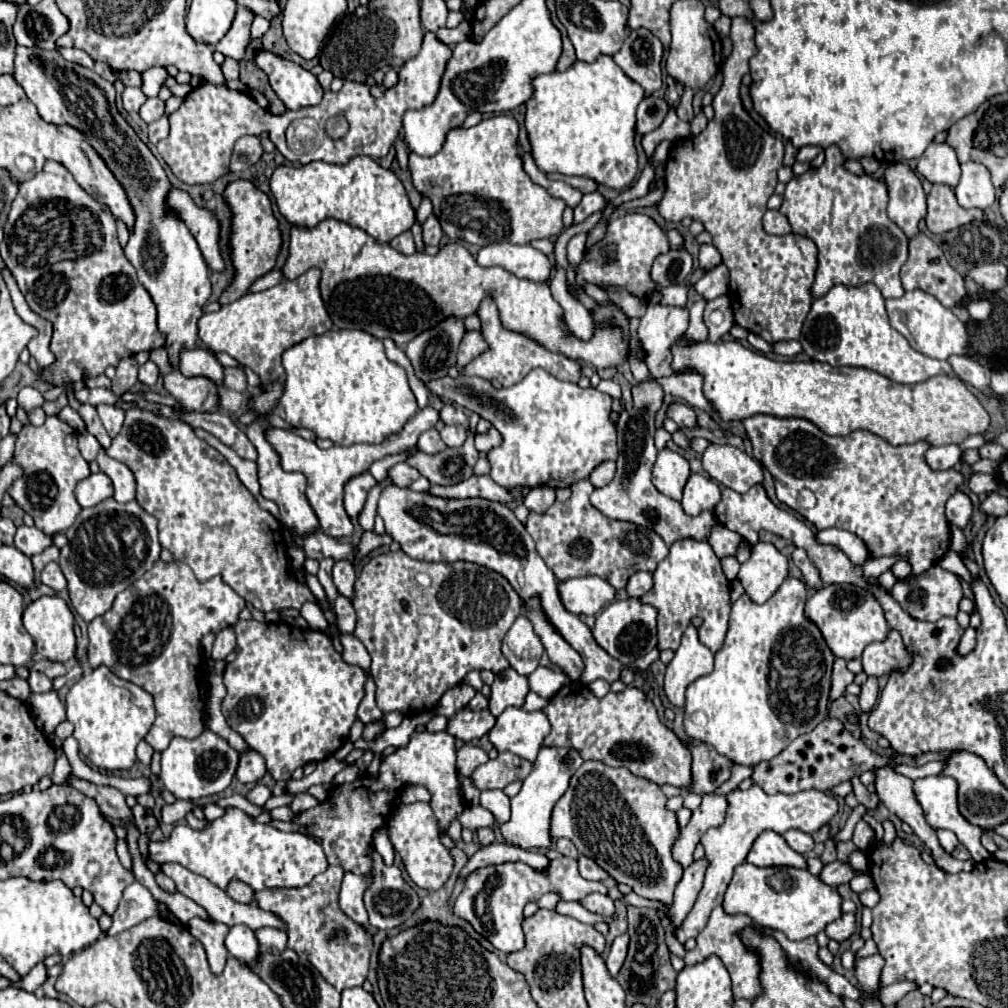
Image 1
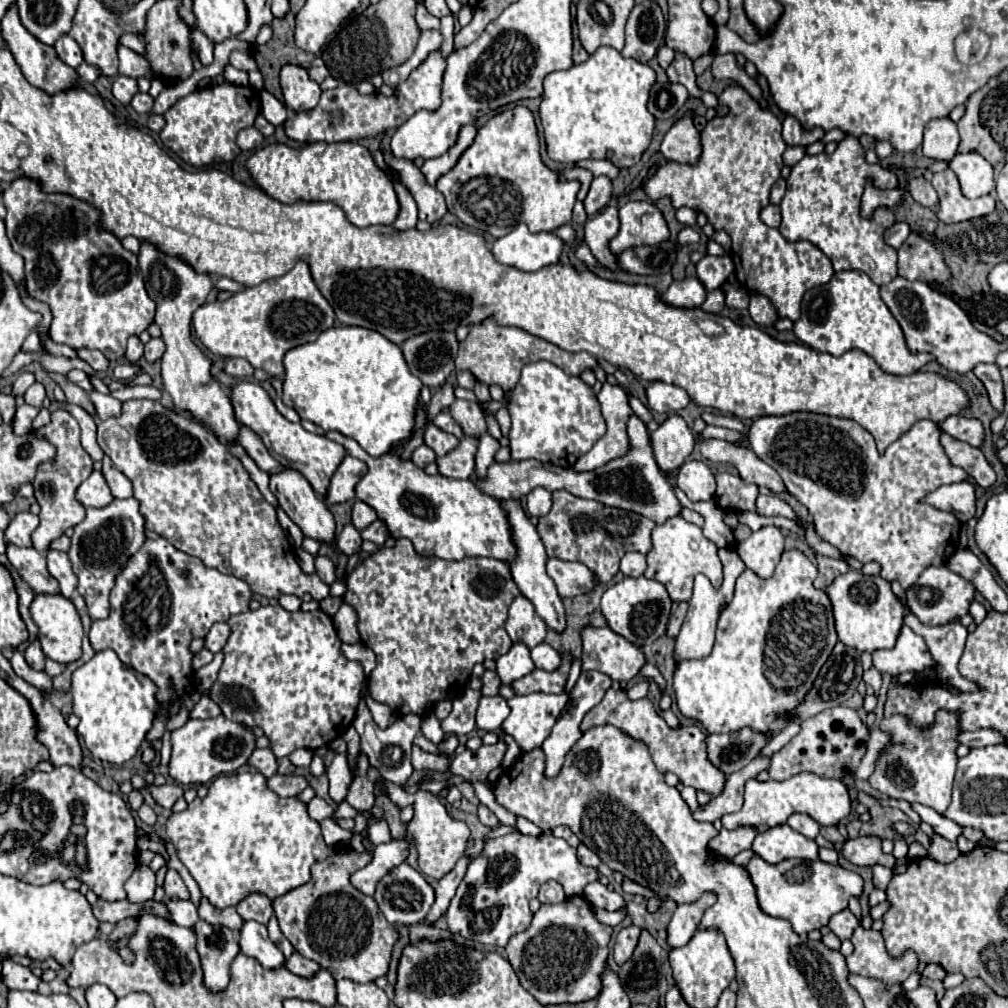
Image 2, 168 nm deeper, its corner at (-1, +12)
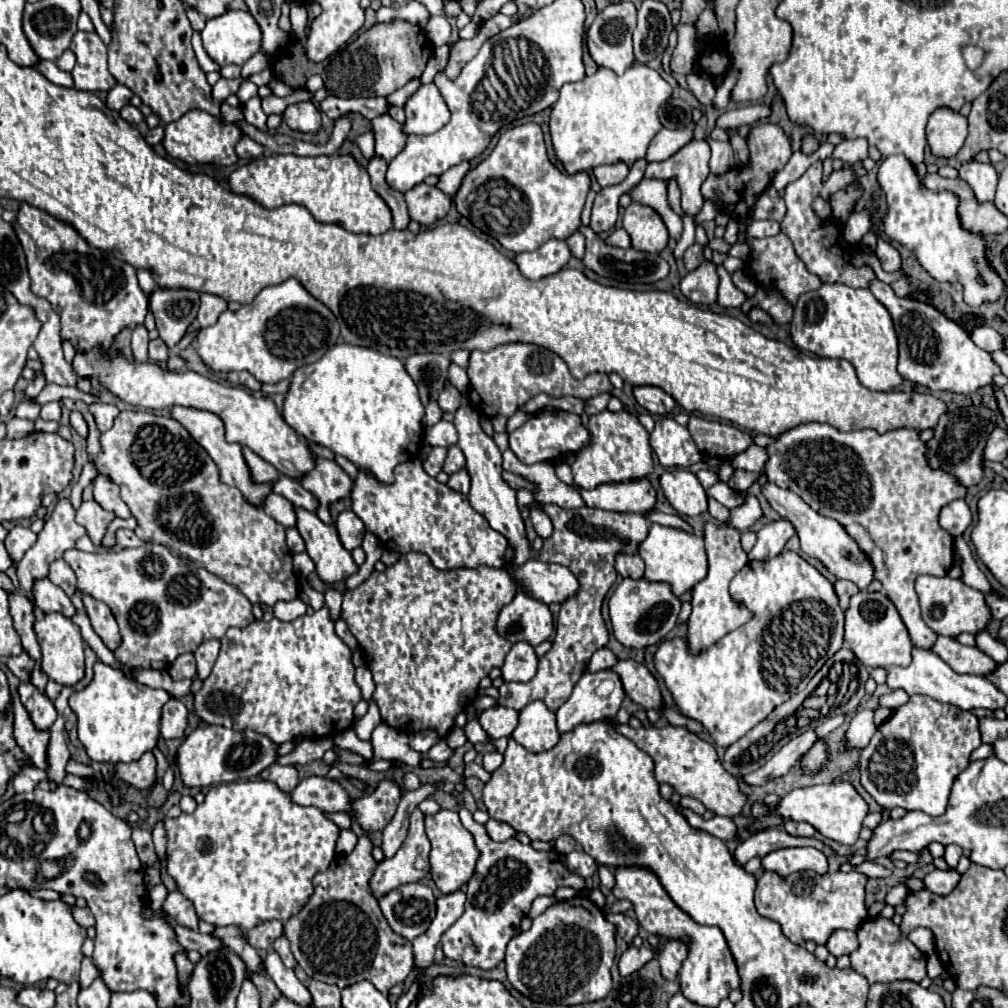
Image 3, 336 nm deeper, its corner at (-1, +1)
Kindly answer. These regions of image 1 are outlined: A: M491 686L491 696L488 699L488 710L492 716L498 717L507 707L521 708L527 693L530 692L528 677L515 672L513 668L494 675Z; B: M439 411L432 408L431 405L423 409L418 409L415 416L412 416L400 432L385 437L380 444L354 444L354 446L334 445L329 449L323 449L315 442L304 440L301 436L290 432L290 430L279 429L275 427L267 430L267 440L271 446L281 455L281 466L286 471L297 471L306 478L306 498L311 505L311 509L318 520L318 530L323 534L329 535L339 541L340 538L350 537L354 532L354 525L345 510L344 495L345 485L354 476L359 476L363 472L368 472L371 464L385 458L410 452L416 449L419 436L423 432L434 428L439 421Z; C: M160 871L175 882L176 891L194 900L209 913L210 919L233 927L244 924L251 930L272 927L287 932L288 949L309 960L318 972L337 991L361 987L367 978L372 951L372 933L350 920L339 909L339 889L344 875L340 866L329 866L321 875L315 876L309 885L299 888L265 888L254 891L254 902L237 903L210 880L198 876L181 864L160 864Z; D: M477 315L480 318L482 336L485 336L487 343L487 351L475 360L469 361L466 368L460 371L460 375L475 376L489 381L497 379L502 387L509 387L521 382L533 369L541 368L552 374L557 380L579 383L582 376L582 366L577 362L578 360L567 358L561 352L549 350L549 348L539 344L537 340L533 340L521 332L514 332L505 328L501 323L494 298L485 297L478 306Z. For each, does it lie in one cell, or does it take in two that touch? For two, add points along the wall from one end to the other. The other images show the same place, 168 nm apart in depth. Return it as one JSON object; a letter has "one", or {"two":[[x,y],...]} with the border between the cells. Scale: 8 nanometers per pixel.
{"A":"one","B":"one","C":{"two":[[254,900],[263,909],[270,910],[278,915],[286,931]]},"D":"one"}

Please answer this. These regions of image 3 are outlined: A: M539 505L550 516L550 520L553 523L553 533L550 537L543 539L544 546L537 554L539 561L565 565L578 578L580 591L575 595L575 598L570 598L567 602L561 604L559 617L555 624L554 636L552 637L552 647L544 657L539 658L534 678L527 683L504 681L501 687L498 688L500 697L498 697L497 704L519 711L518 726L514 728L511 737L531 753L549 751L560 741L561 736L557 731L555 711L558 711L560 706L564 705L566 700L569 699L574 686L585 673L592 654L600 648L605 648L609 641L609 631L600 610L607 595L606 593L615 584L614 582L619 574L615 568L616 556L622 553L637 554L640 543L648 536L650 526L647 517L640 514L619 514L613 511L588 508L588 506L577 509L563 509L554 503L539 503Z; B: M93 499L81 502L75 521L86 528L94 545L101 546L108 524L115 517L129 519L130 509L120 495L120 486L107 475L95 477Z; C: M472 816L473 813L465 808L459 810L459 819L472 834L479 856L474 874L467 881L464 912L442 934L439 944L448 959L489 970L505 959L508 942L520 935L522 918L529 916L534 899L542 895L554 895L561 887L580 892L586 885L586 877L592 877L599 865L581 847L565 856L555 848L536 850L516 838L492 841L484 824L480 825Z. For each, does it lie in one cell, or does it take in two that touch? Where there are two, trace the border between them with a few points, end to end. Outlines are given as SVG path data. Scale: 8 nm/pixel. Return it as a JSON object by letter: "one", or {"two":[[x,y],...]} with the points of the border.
{"A":{"two":[[519,712],[526,704],[537,699],[541,700],[554,712]]},"B":{"two":[[93,499],[106,509],[111,510],[115,516]]},"C":{"two":[[566,856],[566,865],[584,879]]}}

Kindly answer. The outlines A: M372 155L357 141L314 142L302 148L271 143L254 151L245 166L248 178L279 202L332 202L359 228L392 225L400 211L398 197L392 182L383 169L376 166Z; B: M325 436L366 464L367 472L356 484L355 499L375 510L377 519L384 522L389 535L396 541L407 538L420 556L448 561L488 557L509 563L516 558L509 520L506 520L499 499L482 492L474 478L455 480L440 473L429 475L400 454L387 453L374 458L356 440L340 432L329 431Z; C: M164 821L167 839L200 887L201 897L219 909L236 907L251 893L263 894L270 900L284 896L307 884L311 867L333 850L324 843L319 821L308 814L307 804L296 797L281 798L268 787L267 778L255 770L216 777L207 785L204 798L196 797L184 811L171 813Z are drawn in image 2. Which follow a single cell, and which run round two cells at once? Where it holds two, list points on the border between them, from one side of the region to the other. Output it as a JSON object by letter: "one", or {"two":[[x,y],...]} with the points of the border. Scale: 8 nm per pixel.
{"A":"one","B":"one","C":"one"}

